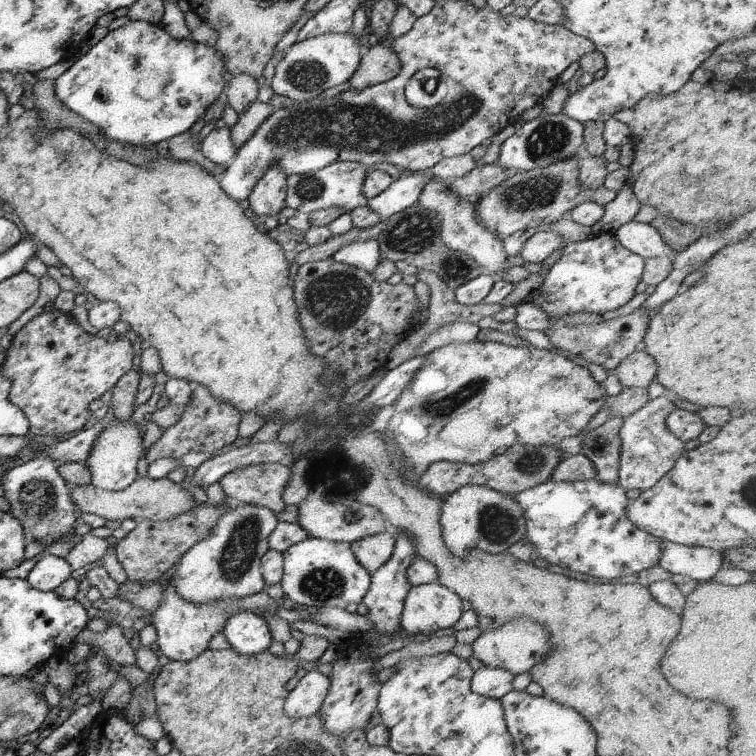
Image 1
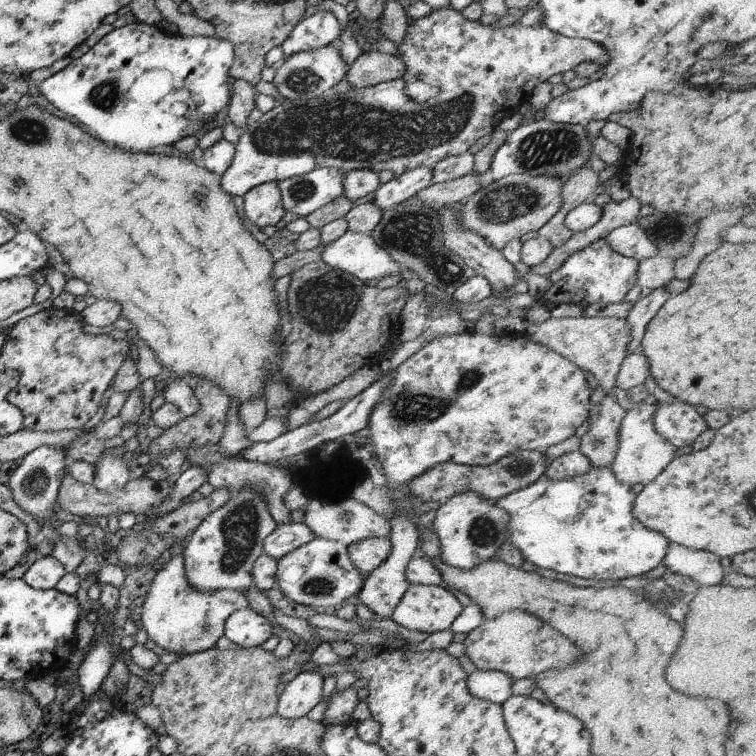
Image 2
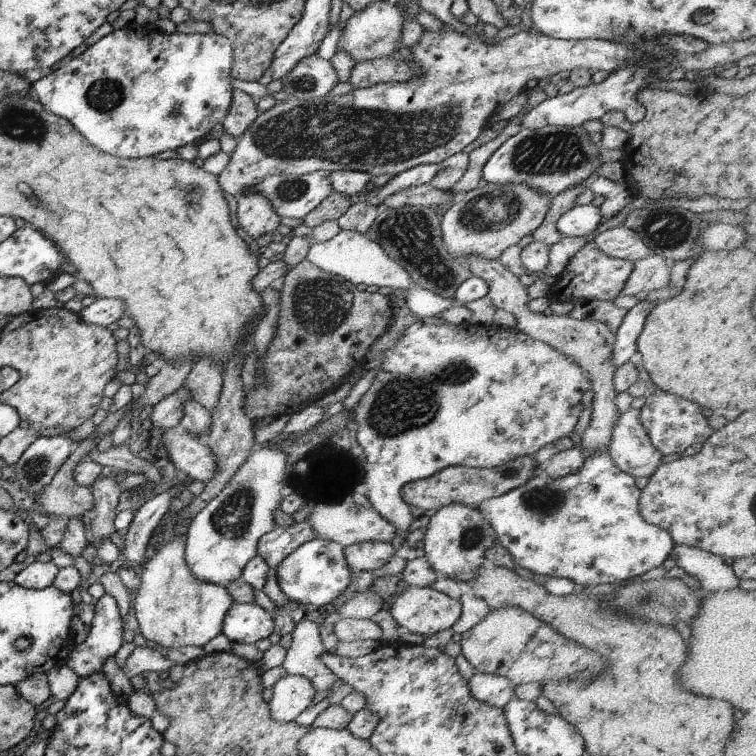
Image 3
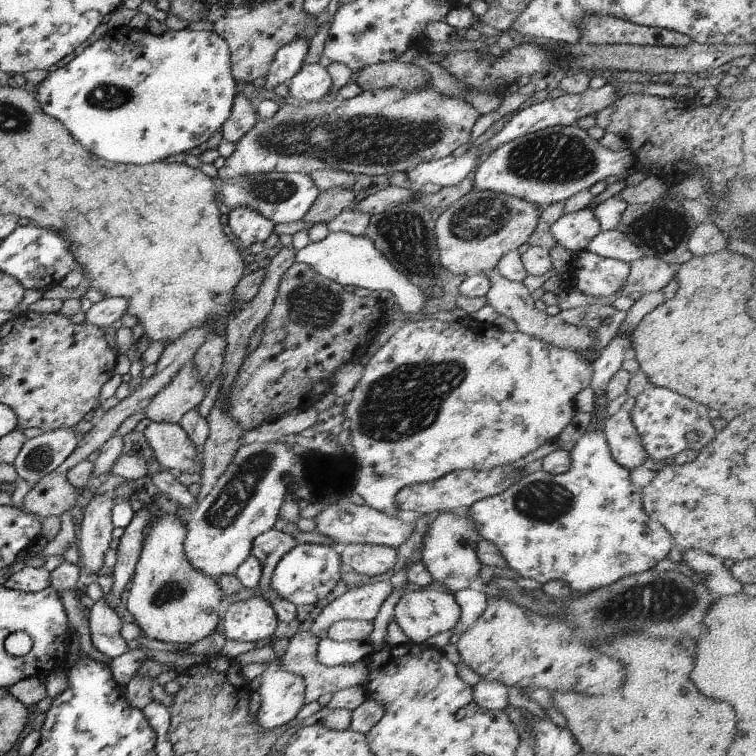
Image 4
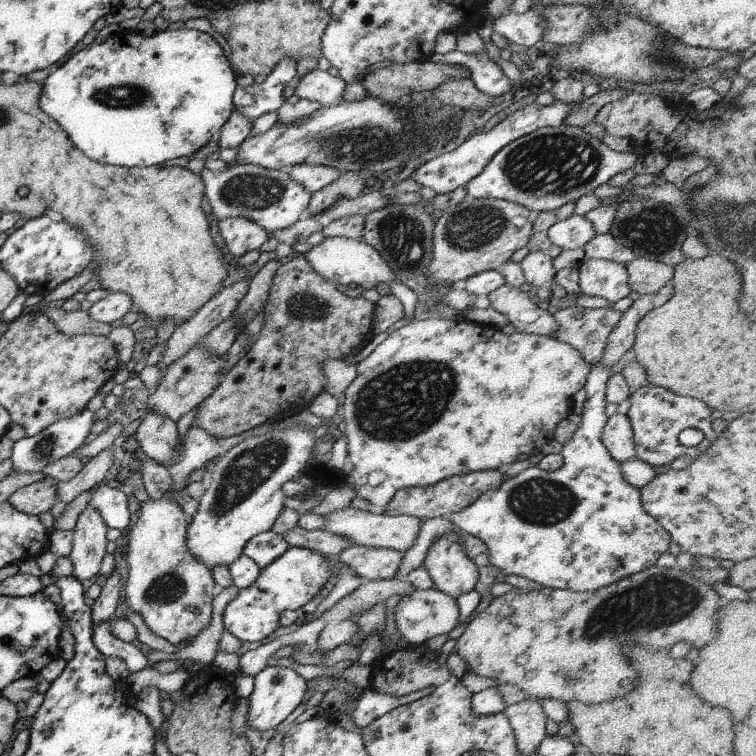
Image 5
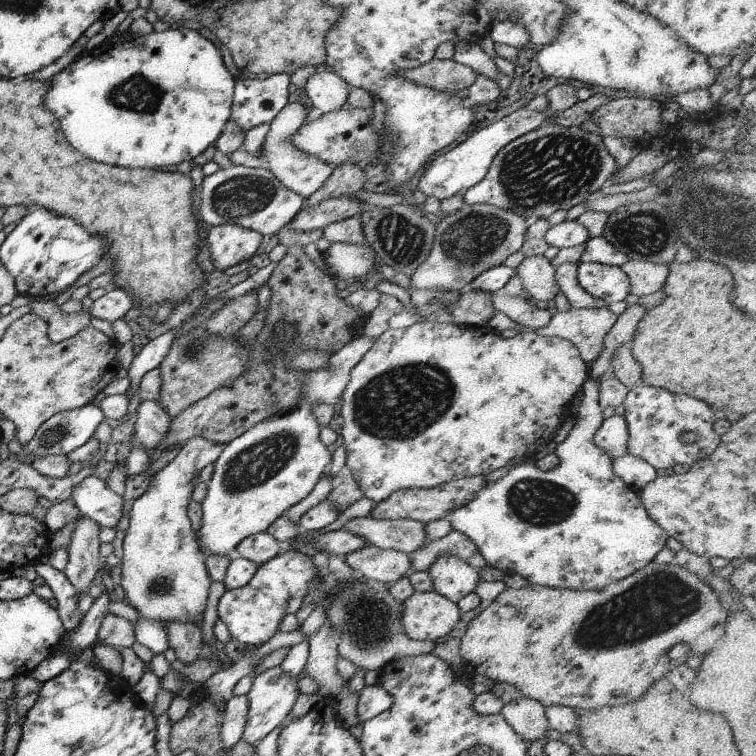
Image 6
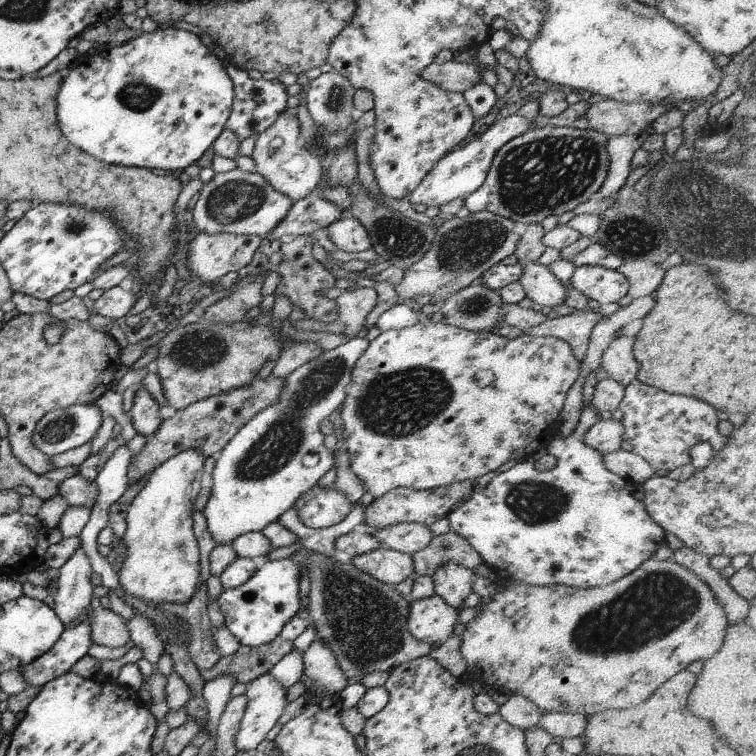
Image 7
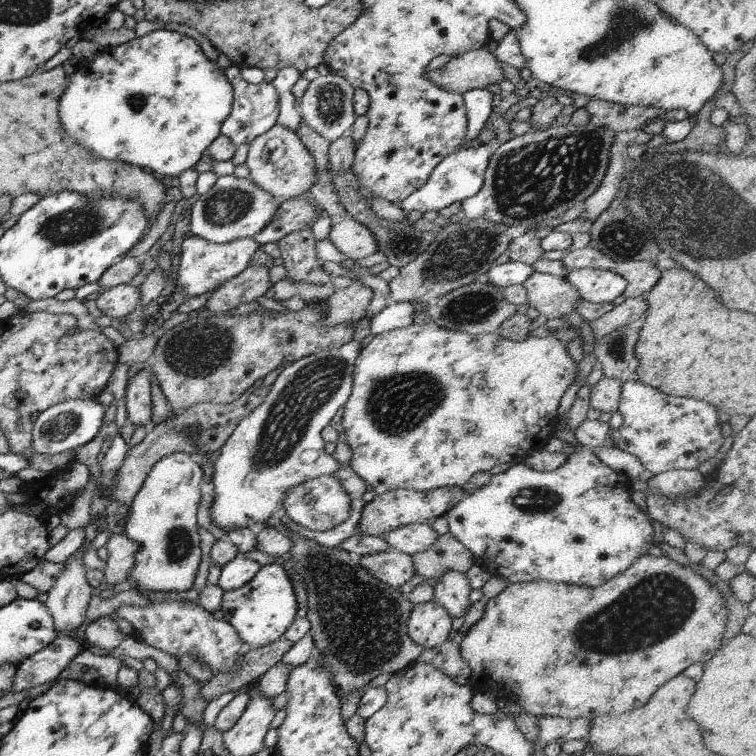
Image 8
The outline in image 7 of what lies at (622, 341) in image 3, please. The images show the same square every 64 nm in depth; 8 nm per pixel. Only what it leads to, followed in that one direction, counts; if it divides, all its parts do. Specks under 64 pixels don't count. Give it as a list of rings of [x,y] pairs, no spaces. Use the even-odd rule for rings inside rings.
[[[591,403],[582,407],[574,432],[567,438],[553,441],[558,460],[556,468],[538,471],[532,459],[520,461],[498,474],[485,488],[476,489],[447,517],[434,522],[429,527],[431,532],[442,536],[452,531],[462,536],[494,572],[501,573],[503,578],[516,578],[526,585],[604,587],[636,570],[664,545],[665,531],[648,515],[644,502],[634,497],[634,484],[607,470],[602,454],[586,446],[585,435],[600,420],[596,410]]]

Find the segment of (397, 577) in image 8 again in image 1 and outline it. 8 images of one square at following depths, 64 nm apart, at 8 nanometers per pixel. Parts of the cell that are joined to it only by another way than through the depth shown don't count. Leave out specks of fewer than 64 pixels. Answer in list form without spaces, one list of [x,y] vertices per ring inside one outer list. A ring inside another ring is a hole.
[[[387,528],[380,534],[354,541],[350,548],[354,558],[360,562],[360,566],[364,566],[364,570],[374,574],[378,568],[381,568],[390,560],[394,546],[396,546],[395,536]]]

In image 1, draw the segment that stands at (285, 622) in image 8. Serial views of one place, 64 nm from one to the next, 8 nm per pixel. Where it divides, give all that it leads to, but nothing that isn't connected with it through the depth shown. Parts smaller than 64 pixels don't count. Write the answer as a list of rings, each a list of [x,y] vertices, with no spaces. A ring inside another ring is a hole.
[[[308,537],[308,540],[290,546],[290,549],[283,553],[284,568],[280,582],[286,597],[317,609],[346,609],[348,604],[361,606],[362,598],[370,588],[372,574],[364,570],[364,566],[360,566],[350,546],[346,541],[337,542],[317,537]],[[251,611],[234,613],[223,627],[223,633],[231,649],[241,654],[267,650],[273,641],[267,622]]]

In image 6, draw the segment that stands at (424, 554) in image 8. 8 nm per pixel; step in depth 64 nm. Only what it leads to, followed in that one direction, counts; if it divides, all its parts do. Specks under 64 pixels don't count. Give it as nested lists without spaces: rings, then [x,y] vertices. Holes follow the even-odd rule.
[[[452,531],[448,536],[434,540],[416,550],[410,556],[411,567],[418,572],[429,572],[430,566],[436,562],[438,556],[452,554],[462,562],[468,562],[476,571],[486,566],[485,559],[478,550],[478,546],[459,531]]]

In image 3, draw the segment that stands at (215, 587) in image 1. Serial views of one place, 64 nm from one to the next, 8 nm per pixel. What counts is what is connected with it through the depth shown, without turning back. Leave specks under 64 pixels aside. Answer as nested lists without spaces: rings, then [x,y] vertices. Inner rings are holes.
[[[255,443],[252,450],[248,452],[246,460],[226,480],[224,491],[216,494],[216,498],[212,498],[208,502],[208,506],[204,506],[192,518],[185,535],[185,560],[196,580],[212,582],[212,584],[218,584],[220,587],[226,587],[230,584],[230,580],[242,579],[242,568],[254,556],[257,556],[258,540],[275,528],[274,512],[279,509],[283,495],[286,493],[287,479],[290,476],[297,475],[301,470],[298,468],[291,475],[288,474],[286,469],[287,457],[281,448]]]

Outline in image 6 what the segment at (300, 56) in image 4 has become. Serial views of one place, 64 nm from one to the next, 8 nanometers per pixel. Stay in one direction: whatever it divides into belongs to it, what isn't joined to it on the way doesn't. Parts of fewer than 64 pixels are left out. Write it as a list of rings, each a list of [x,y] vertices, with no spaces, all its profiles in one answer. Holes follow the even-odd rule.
[[[282,72],[268,76],[266,80],[251,80],[238,73],[229,120],[236,122],[244,132],[263,123],[272,122],[288,103],[288,86],[291,75]]]

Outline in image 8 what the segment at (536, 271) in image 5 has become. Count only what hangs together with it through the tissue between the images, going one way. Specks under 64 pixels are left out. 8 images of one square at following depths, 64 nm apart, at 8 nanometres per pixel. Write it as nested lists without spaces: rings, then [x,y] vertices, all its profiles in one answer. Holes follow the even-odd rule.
[[[535,271],[523,286],[527,291],[530,308],[535,308],[539,314],[542,314],[548,320],[558,318],[558,320],[565,321],[565,316],[578,312],[578,304],[583,303],[580,292],[572,284],[569,277],[561,278],[560,276]]]

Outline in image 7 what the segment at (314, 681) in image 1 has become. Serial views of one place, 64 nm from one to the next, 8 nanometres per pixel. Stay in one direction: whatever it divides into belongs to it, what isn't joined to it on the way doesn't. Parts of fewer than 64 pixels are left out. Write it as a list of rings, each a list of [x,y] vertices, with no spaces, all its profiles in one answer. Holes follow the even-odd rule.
[[[270,673],[256,678],[248,684],[247,708],[241,721],[235,746],[237,752],[254,752],[268,732],[276,727],[284,708],[289,704],[288,691]]]

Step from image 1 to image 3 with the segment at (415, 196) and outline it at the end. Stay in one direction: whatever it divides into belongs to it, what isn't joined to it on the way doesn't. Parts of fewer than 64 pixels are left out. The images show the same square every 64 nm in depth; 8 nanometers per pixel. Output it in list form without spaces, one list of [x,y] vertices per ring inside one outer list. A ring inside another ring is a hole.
[[[423,164],[402,171],[397,176],[394,175],[386,184],[382,185],[372,201],[380,203],[396,192],[430,183],[430,180],[439,173],[440,169],[439,164]]]

